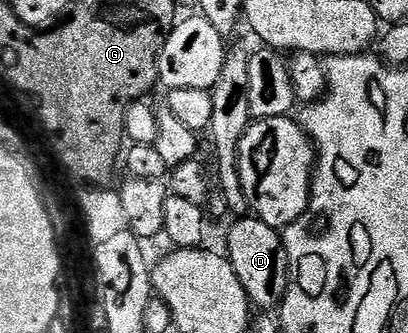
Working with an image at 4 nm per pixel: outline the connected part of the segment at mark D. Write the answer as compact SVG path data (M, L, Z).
M243 216L231 228L227 236L226 255L240 283L247 292L250 303L261 312L276 311L286 296L289 286L289 254L284 239L270 225L255 216Z

